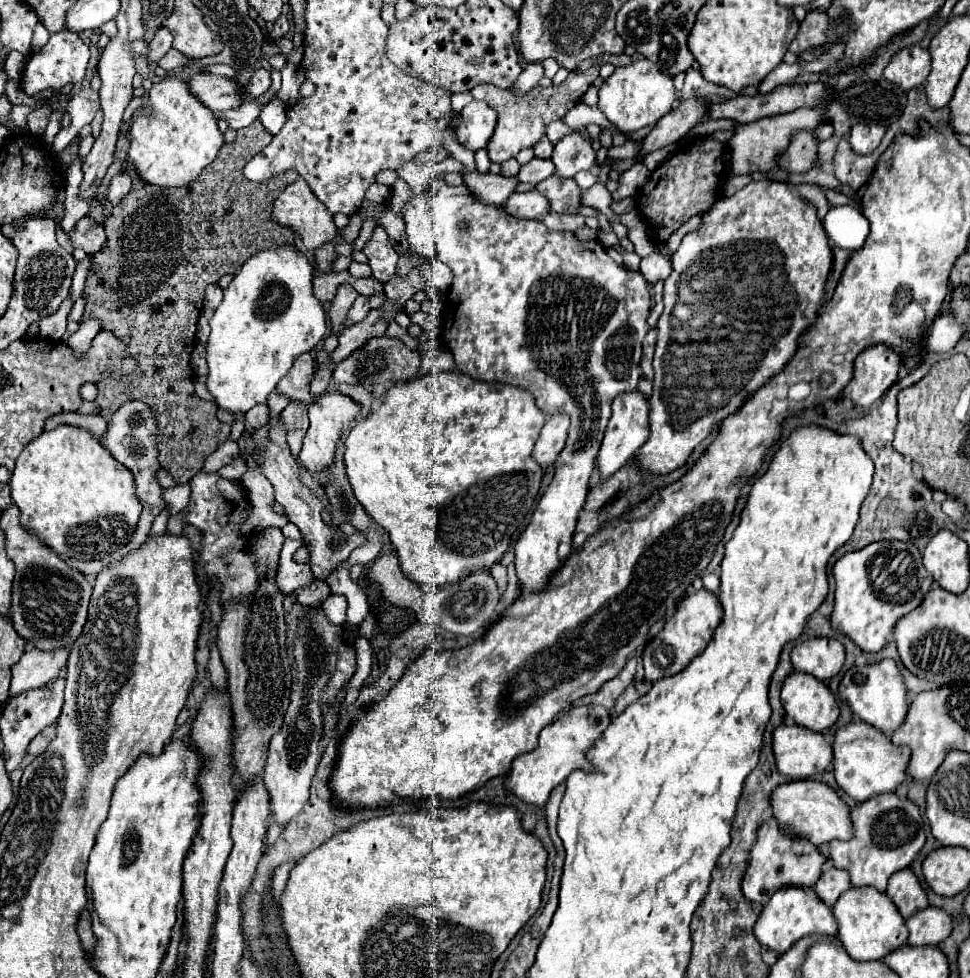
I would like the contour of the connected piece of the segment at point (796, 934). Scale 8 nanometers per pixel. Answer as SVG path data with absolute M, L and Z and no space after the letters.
M788 886L784 890L776 890L770 898L770 902L764 906L756 926L754 926L754 934L758 938L758 942L762 942L762 946L784 954L796 940L810 936L810 934L826 934L826 936L834 936L838 932L838 922L832 914L832 908L826 906L818 894L812 888L794 888Z

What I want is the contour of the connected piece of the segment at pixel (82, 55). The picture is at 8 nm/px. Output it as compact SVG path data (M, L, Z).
M56 32L50 36L48 44L40 52L30 54L24 76L22 76L22 88L28 96L34 96L44 90L60 90L66 84L76 84L76 82L84 80L84 76L86 76L88 58L90 58L88 46L80 40L78 34Z

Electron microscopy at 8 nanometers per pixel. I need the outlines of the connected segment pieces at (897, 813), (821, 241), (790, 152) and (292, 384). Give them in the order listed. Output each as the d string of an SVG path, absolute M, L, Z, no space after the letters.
M880 794L858 804L852 812L852 822L856 826L854 838L848 842L830 842L828 854L836 868L850 872L854 886L874 886L884 892L888 878L908 868L926 844L918 806L910 800L900 800L896 794Z
M776 180L750 182L736 194L722 196L720 200L714 202L714 206L702 216L700 226L684 236L678 252L672 258L672 274L664 282L664 312L656 326L658 342L654 352L654 390L650 396L650 436L636 456L642 468L650 470L652 474L668 474L670 470L682 466L688 460L694 446L710 434L710 428L714 424L720 424L726 416L734 414L746 402L746 398L750 398L762 384L766 384L774 374L778 374L786 366L786 362L794 356L794 350L798 348L798 336L810 324L816 322L830 266L832 250L828 246L828 236L816 216L816 208L810 206L810 202L806 202L804 198L794 196L788 184Z
M802 130L794 134L786 154L782 154L778 162L790 174L806 172L812 166L816 166L816 148L818 148L818 140L814 138L814 130Z
M306 352L306 354L300 354L294 358L290 372L278 382L276 388L292 400L302 400L302 402L310 404L314 400L310 394L312 378L314 378L314 360Z

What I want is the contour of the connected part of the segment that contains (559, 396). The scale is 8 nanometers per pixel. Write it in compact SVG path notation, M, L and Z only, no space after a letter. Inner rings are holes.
M438 176L434 180L436 184L436 192L430 198L430 232L432 238L436 242L440 260L444 264L450 266L452 274L454 274L454 282L448 290L448 302L446 302L446 314L444 314L444 340L446 340L446 348L450 350L450 354L454 356L456 368L462 374L470 374L470 378L480 380L480 382L500 382L500 384L510 384L510 386L518 386L528 390L534 398L536 398L536 406L544 412L544 414L566 414L570 416L570 428L568 428L568 440L564 450L558 454L556 462L554 462L554 478L550 482L550 486L546 488L544 496L540 498L532 520L528 524L528 528L522 532L520 540L514 544L514 554L516 554L516 574L520 578L522 590L538 590L538 586L542 586L542 582L546 582L546 578L550 578L550 574L554 574L554 570L558 570L558 566L562 566L562 562L566 562L566 558L572 552L572 536L576 530L576 518L578 512L582 510L584 502L586 502L586 494L588 494L588 480L596 468L596 456L606 432L606 424L610 420L610 404L618 394L624 392L634 392L638 386L638 380L642 376L640 372L640 356L642 356L642 342L646 332L650 330L648 326L648 314L650 314L650 306L652 306L652 298L650 298L650 290L648 284L644 280L644 276L640 272L628 270L624 266L618 266L606 252L606 248L594 240L594 250L592 244L588 242L580 242L574 234L570 232L550 232L542 222L538 220L518 220L506 212L502 212L498 206L486 206L482 204L478 198L474 198L466 186L446 186L442 176ZM460 222L468 222L470 228L462 230L458 228Z

